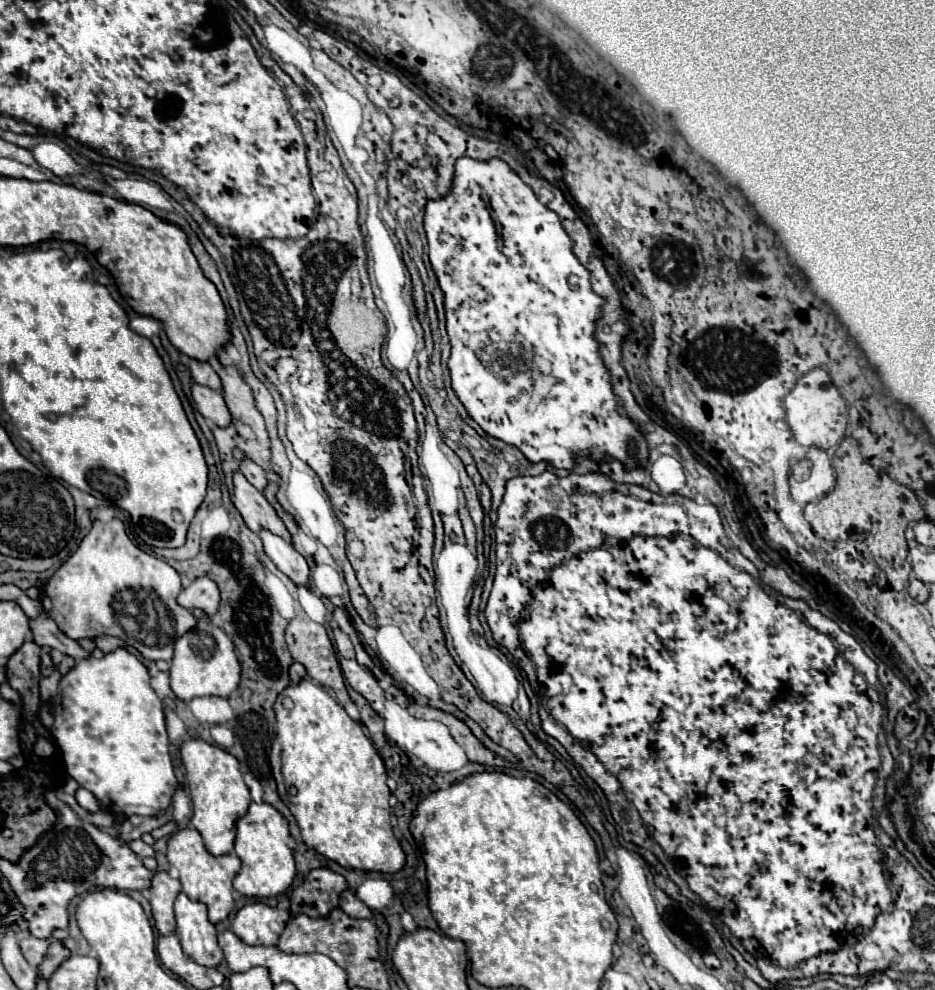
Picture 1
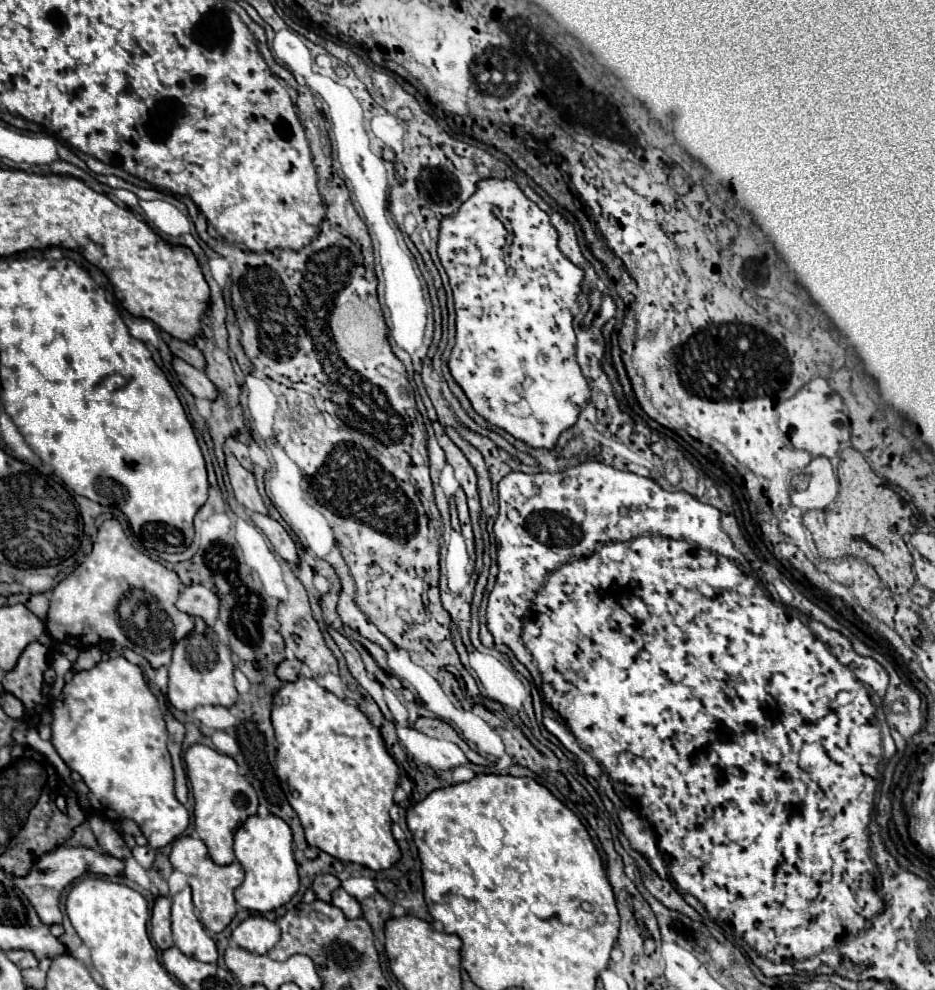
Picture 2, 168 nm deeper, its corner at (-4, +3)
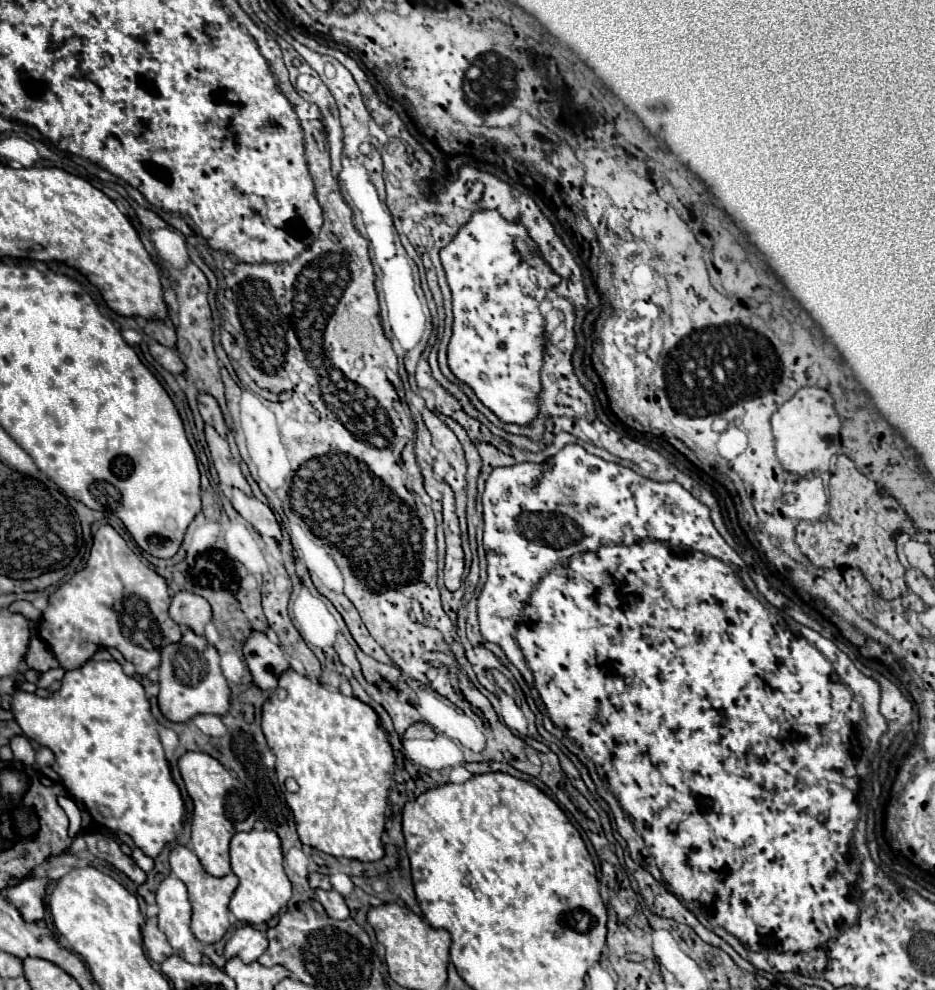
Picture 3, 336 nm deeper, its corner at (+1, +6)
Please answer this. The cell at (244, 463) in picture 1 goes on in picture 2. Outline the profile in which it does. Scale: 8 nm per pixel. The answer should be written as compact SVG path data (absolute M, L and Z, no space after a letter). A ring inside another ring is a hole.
M226 439L226 449L228 449L228 451L242 463L244 469L254 471L254 465L252 465L250 455L248 455L248 445L244 445L244 443L236 441L236 439Z

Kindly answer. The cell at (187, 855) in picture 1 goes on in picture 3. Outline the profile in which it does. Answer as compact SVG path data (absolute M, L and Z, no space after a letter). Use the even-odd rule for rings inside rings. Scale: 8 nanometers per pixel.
M177 846L177 848L171 852L169 860L171 860L171 872L173 872L173 874L187 886L187 890L189 890L189 902L191 902L191 906L193 906L191 930L193 930L195 938L197 938L199 942L203 942L203 944L215 944L215 942L219 942L219 940L225 936L227 928L229 928L229 900L231 900L231 896L233 896L233 892L235 892L235 888L237 888L237 884L239 884L237 876L235 876L235 874L227 874L227 876L223 876L223 878L209 876L209 874L203 870L203 866L201 866L201 862L197 860L197 856L195 856L189 848L185 848L185 846Z

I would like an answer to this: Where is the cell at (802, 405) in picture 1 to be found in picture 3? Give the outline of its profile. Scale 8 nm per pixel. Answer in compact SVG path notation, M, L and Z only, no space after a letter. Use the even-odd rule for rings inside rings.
M801 388L789 402L785 402L771 418L775 434L775 450L783 470L809 476L827 472L831 458L839 452L841 420L833 408L833 398L821 388Z

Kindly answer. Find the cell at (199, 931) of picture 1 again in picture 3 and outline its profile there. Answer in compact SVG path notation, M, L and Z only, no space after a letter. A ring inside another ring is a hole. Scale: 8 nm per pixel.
M169 874L157 890L159 906L159 930L167 936L173 954L181 956L191 964L201 962L203 944L193 936L191 924L191 904L187 900L187 888L181 880Z

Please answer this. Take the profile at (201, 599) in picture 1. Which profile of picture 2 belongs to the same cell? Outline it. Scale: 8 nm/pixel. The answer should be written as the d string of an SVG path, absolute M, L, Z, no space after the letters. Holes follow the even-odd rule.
M190 585L182 591L176 601L176 607L188 615L198 615L206 621L208 627L218 619L218 597L212 589L204 585Z

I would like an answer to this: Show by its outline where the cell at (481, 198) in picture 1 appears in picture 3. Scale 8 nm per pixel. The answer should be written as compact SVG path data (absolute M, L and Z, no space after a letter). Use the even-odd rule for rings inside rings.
M475 212L469 220L469 224L461 226L459 234L441 250L441 262L447 274L447 282L453 294L453 314L455 314L455 322L453 322L453 336L449 342L449 368L451 372L465 384L469 384L475 394L479 396L479 400L503 422L513 422L519 426L529 424L535 416L537 416L537 396L541 392L541 382L539 382L539 370L541 370L541 362L543 362L543 352L545 352L545 344L543 344L543 332L545 332L545 322L543 316L539 312L539 302L545 298L545 294L561 282L561 278L545 264L545 260L541 260L541 254L537 254L537 246L533 244L533 240L529 240L525 226L521 224L509 224L507 220L501 220L499 212Z

